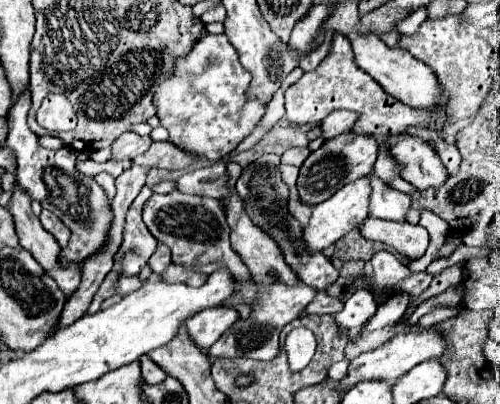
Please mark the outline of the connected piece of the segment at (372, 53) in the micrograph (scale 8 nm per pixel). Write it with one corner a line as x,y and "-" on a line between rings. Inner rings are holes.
353,32
347,38
351,40
355,62
359,64
359,68
371,74
389,96
407,104
409,108
439,108
439,92
443,92
443,88
439,88
439,80
435,80
435,74
427,64
415,60
407,50
385,46
383,40
373,34
361,36

